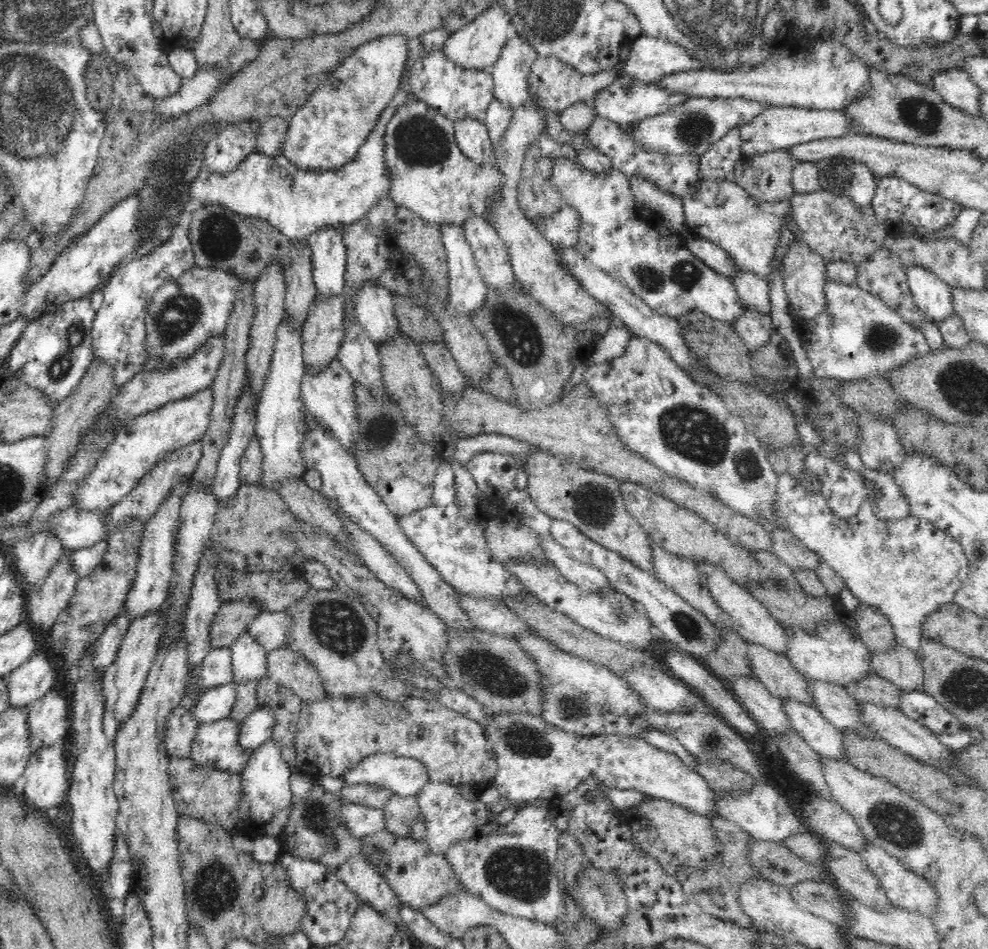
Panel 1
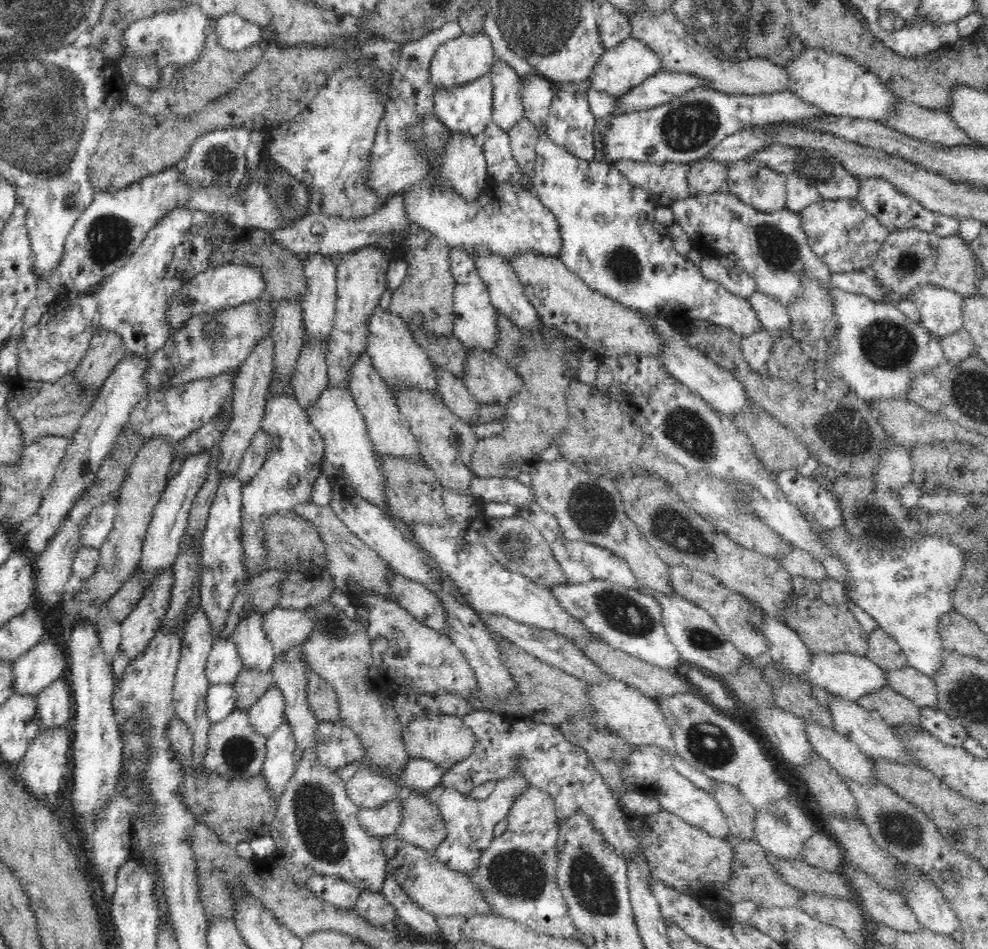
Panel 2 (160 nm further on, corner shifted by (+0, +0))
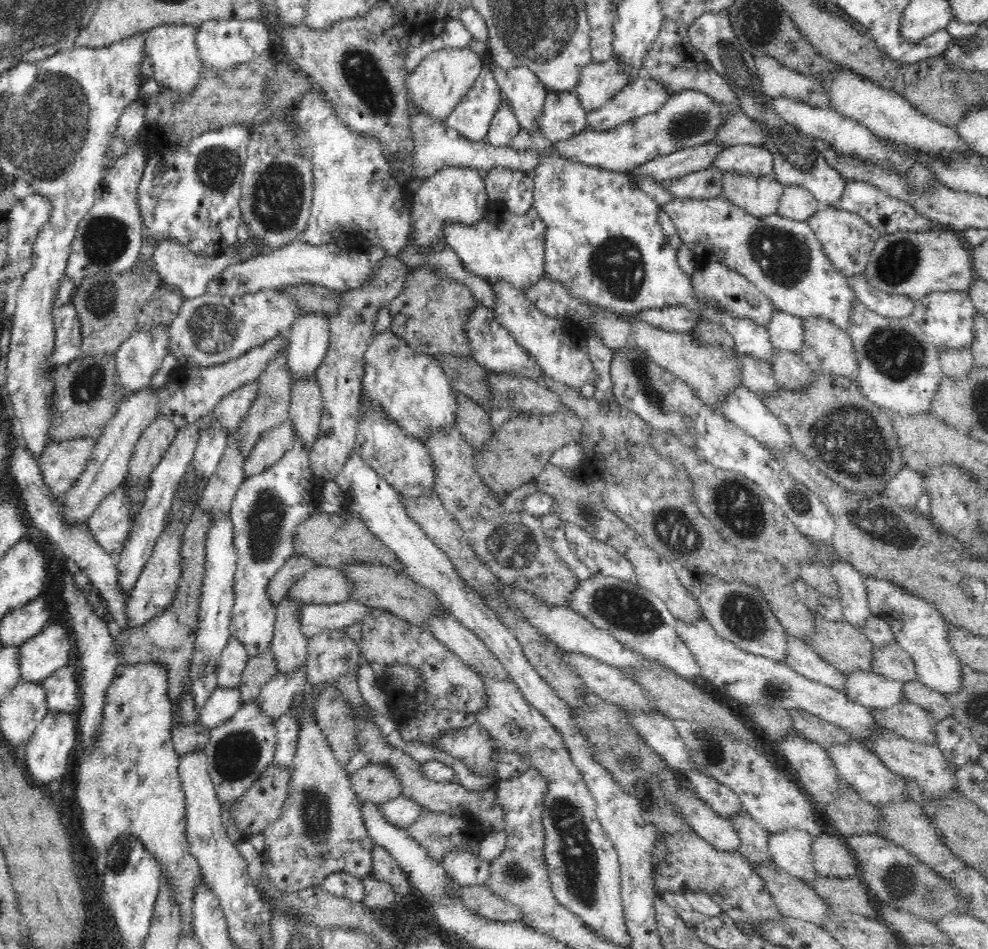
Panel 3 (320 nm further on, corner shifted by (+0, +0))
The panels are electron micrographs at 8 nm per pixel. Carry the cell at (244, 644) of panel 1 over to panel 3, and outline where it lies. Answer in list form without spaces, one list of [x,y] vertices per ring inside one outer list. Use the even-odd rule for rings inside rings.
[[[295,434],[292,448],[274,466],[263,473],[246,477],[231,504],[237,569],[234,577],[235,599],[230,633],[238,638],[249,657],[271,650],[276,622],[276,607],[268,599],[268,582],[296,552],[296,528],[318,512],[312,497],[310,448]]]

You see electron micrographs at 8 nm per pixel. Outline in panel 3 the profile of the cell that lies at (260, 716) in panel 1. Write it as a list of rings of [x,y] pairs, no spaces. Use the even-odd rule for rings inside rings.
[[[296,668],[296,674],[276,674],[263,686],[256,702],[261,710],[272,720],[286,714],[293,706],[295,696],[300,695],[307,682],[307,668]]]

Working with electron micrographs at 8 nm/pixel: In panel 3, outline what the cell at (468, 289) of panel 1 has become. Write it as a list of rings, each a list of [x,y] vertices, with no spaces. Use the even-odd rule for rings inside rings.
[[[476,303],[476,308],[470,312],[470,318],[466,322],[466,335],[470,341],[470,354],[472,358],[482,368],[494,374],[505,374],[505,376],[522,376],[531,378],[536,382],[544,383],[543,370],[535,361],[533,356],[530,356],[519,344],[518,341],[511,335],[511,332],[501,326],[496,320],[496,313],[493,308]]]

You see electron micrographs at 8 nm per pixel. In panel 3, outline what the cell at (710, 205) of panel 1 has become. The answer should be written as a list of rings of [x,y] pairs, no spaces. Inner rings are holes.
[[[722,197],[674,199],[672,202],[661,205],[660,208],[674,223],[681,242],[694,253],[694,260],[698,266],[710,262],[725,264],[762,291],[772,302],[776,311],[796,315],[801,319],[817,316],[848,331],[852,306],[859,301],[851,290],[849,277],[844,276],[832,265],[832,261],[824,253],[824,247],[820,245],[818,237],[807,221],[786,219],[779,215],[756,218]]]

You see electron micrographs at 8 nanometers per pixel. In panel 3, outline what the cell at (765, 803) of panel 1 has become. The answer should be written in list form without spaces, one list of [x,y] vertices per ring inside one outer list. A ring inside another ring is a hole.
[[[788,828],[778,834],[769,834],[768,852],[770,859],[788,874],[809,884],[819,874],[813,865],[814,838],[805,830]]]

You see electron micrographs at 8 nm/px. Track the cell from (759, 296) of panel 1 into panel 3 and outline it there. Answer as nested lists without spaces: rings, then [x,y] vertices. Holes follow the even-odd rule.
[[[775,311],[766,326],[772,346],[799,354],[804,344],[804,325],[802,319],[786,312]]]

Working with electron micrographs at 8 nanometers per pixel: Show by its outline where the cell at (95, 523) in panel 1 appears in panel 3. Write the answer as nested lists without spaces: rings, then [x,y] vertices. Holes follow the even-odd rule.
[[[127,478],[115,491],[106,495],[88,519],[90,534],[108,554],[117,557],[122,552],[124,540],[131,532],[132,501],[128,497]]]

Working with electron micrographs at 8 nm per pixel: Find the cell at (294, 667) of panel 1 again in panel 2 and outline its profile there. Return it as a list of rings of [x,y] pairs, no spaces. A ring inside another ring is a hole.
[[[312,667],[308,668],[307,700],[312,713],[319,722],[338,722],[341,717],[336,692],[324,678],[312,671]]]

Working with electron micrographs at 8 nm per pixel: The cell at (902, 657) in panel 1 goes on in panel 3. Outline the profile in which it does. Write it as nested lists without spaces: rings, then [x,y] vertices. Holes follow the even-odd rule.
[[[918,680],[905,683],[905,699],[907,702],[919,705],[926,710],[936,722],[953,717],[952,706],[949,705],[944,695],[924,686]]]

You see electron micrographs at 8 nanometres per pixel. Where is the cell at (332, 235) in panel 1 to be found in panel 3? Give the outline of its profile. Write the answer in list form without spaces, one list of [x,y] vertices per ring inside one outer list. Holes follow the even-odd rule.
[[[310,312],[310,314],[301,313],[296,316],[296,320],[291,324],[288,332],[289,345],[287,346],[287,363],[290,369],[290,378],[293,384],[294,380],[300,378],[310,378],[317,374],[317,370],[328,352],[330,342],[329,317],[325,314]]]

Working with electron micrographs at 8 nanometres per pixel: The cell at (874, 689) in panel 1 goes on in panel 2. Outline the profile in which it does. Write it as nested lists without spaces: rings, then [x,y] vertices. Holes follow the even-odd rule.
[[[888,685],[884,687],[876,693],[863,697],[857,704],[874,712],[891,727],[911,724],[913,728],[921,728],[921,709],[908,698],[892,691]]]

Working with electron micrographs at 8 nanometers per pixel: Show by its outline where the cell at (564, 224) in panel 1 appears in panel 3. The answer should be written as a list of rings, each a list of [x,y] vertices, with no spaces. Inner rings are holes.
[[[492,203],[484,221],[464,226],[460,223],[445,227],[446,244],[456,252],[463,265],[488,283],[508,281],[526,294],[526,290],[544,276],[546,226],[534,207],[526,215],[516,215],[503,203]]]

